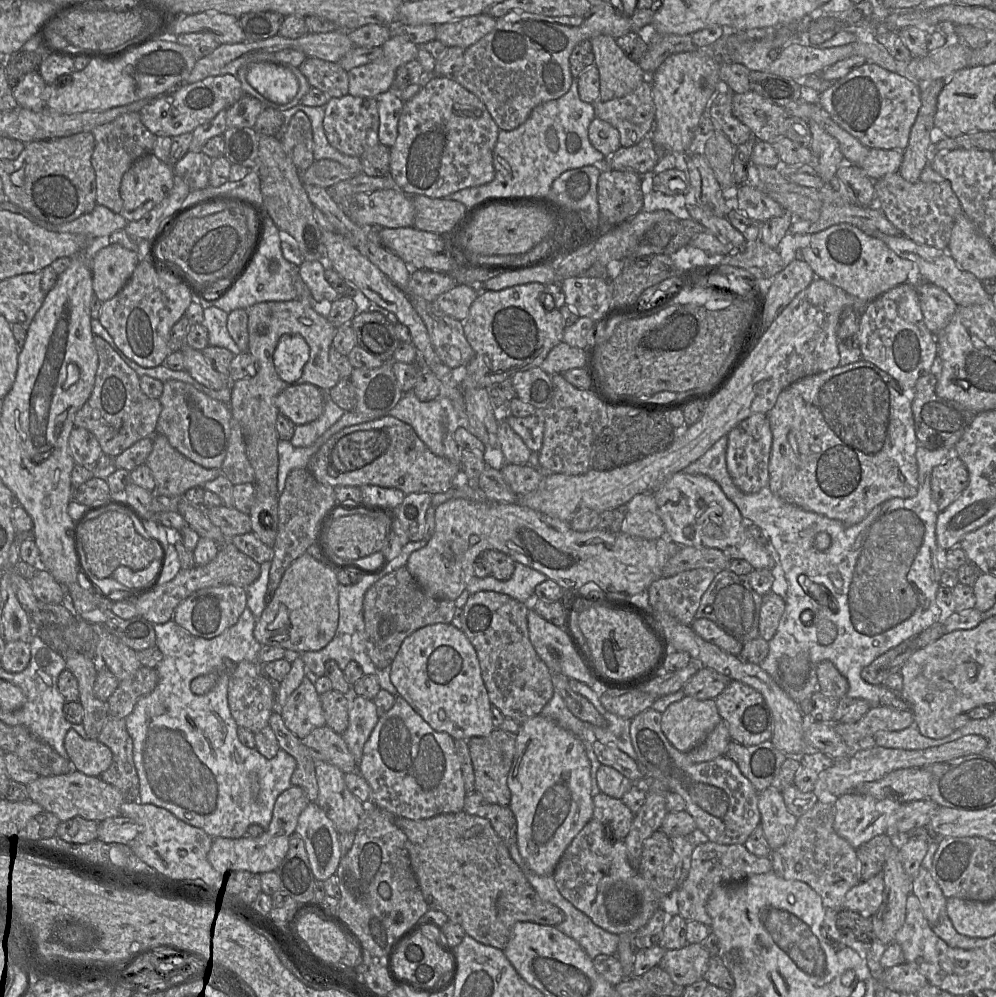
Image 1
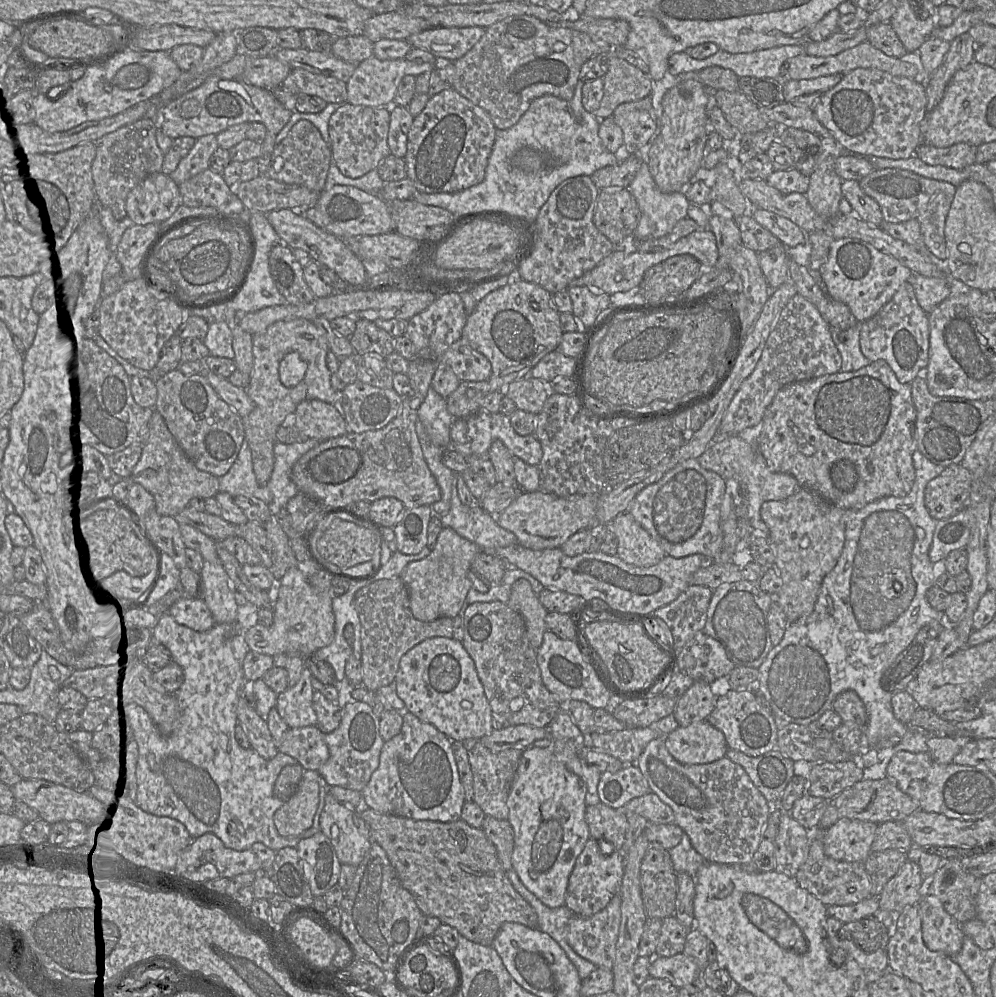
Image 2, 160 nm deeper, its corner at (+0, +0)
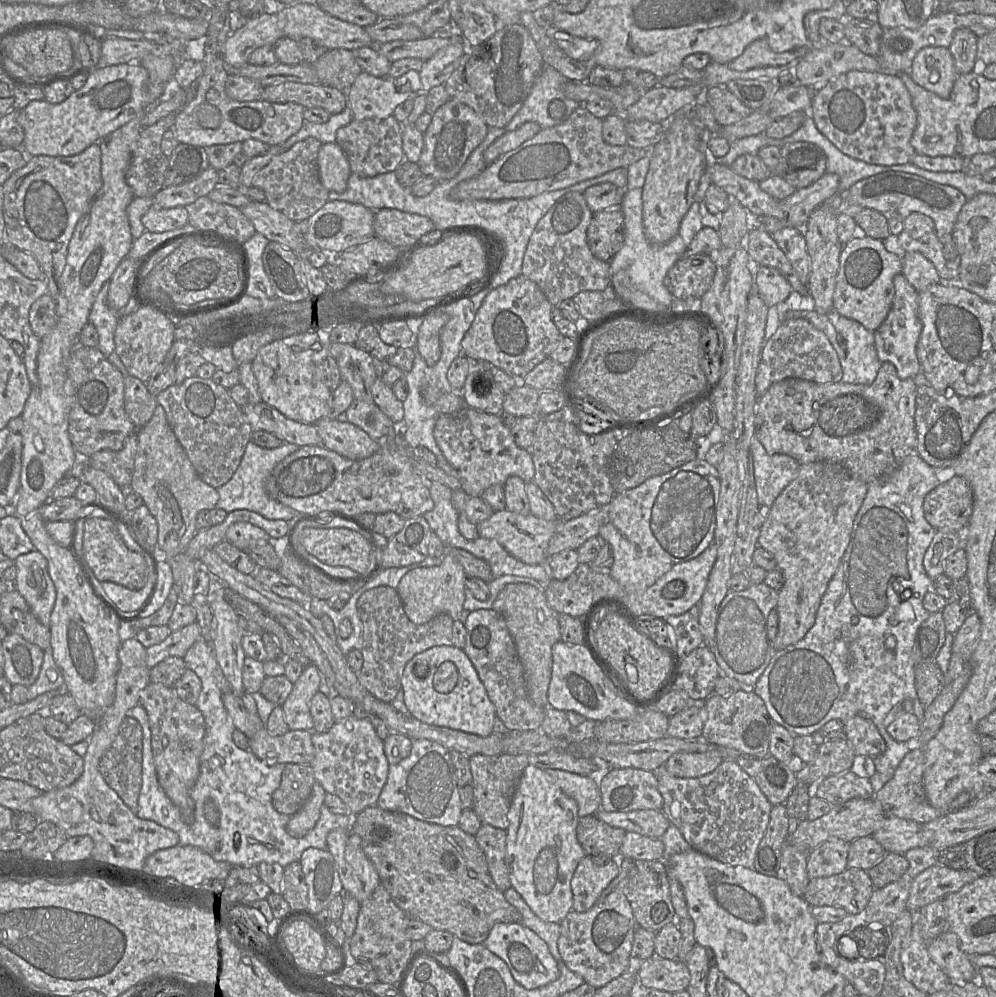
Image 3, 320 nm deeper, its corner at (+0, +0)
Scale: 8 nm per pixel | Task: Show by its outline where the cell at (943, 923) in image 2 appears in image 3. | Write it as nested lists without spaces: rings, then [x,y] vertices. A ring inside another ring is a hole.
[[[949,930],[928,943],[927,952],[951,981],[972,981],[978,970],[971,963],[970,956],[960,949],[956,934]]]

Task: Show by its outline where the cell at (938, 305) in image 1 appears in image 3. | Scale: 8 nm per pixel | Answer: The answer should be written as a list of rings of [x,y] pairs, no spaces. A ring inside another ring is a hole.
[[[908,252],[902,258],[901,274],[919,293],[930,285],[941,282],[935,266],[920,252]]]

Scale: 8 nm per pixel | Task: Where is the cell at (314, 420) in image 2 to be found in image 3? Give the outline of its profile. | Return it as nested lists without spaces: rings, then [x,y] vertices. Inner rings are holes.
[[[323,417],[315,424],[322,446],[351,460],[372,456],[380,448],[365,431],[347,421]]]

